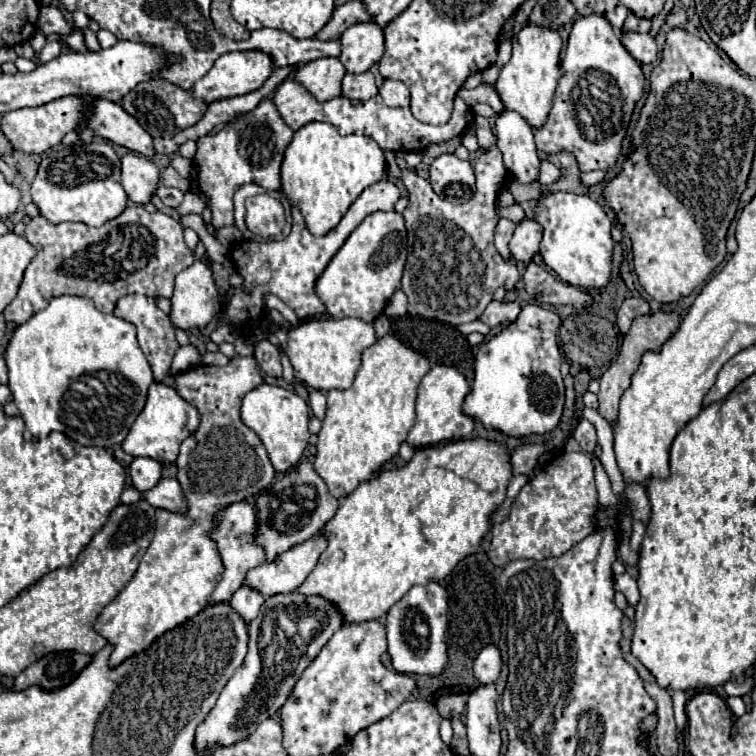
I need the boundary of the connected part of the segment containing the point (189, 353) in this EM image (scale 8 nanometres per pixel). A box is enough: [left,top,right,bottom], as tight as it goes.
[171,346,199,374]

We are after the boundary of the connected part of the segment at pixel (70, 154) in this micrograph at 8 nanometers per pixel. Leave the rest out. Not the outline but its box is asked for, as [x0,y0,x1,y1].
[31,140,127,226]

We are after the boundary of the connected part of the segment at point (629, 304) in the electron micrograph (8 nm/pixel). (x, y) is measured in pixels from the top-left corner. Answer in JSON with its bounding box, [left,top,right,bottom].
[617,298,649,334]

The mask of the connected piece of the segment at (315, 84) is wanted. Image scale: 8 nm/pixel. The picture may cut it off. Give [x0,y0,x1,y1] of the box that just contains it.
[295,57,345,102]

